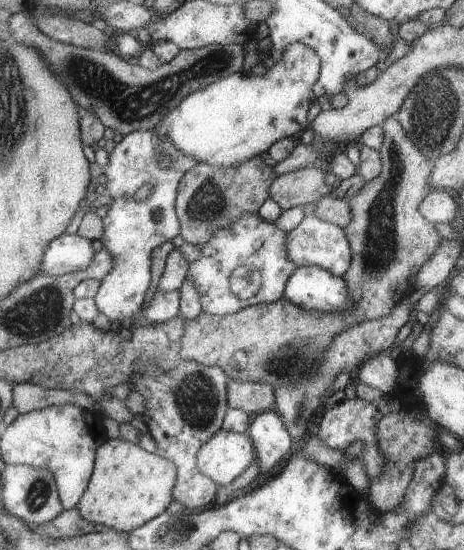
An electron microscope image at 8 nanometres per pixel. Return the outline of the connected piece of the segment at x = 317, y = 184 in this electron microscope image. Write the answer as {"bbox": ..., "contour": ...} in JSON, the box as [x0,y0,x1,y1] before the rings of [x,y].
{"bbox":[271,168,332,210],"contour":[[[319,168],[280,174],[271,185],[271,198],[282,210],[291,210],[295,206],[313,206],[332,193],[331,187],[325,183],[325,174]]]}

